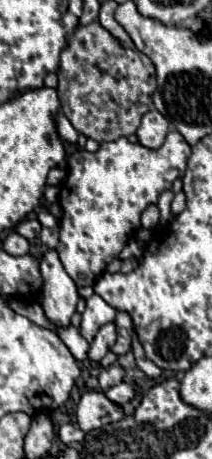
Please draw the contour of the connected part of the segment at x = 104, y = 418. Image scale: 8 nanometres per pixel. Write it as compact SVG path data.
M89 391L77 405L77 423L83 431L91 431L119 419L123 419L123 409L117 403L111 403L105 393Z

